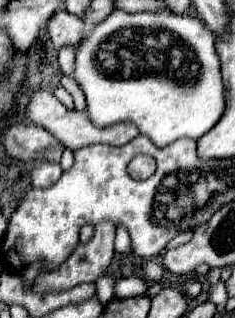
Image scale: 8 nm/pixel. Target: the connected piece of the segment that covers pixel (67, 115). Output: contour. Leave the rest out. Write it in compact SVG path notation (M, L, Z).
M39 91L39 93L33 95L33 99L31 99L29 107L27 107L27 117L29 117L33 123L49 129L49 131L51 131L57 139L61 139L61 143L67 145L67 149L71 149L71 151L77 151L77 149L87 147L87 145L93 145L93 143L123 145L123 143L127 143L129 139L133 139L133 137L139 135L137 129L133 129L133 125L113 125L113 129L97 129L97 127L91 123L89 115L87 115L87 109L83 109L83 111L67 109L67 107L65 107L53 93L49 93L49 91Z

